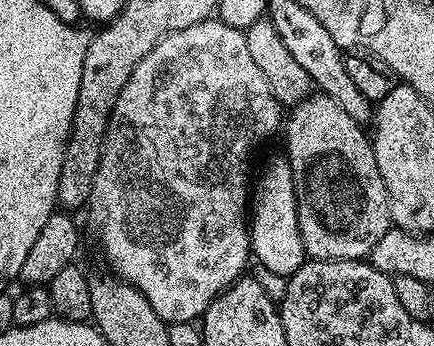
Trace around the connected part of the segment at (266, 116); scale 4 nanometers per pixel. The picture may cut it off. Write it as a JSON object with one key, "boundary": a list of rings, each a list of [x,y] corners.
{"boundary":[[[209,20],[206,22],[199,22],[198,24],[190,24],[190,28],[182,28],[170,36],[158,40],[158,44],[154,44],[154,48],[150,48],[150,52],[146,52],[146,56],[142,56],[142,60],[138,60],[134,72],[130,72],[130,80],[126,80],[126,84],[122,88],[122,92],[114,104],[112,115],[108,121],[108,131],[104,137],[104,151],[100,157],[100,167],[94,176],[94,184],[92,185],[90,211],[92,210],[92,218],[96,221],[97,228],[100,229],[100,246],[104,249],[105,260],[108,261],[107,269],[115,274],[116,277],[121,278],[122,281],[129,282],[134,288],[138,288],[138,292],[142,292],[142,296],[146,296],[146,300],[150,300],[150,308],[154,308],[154,312],[158,312],[158,316],[163,322],[169,324],[173,322],[195,323],[197,319],[203,315],[204,309],[207,308],[207,306],[209,306],[224,289],[231,286],[237,278],[241,277],[241,275],[249,269],[252,240],[250,237],[250,178],[248,182],[248,161],[252,158],[252,149],[254,149],[255,146],[262,145],[263,142],[275,132],[275,130],[277,133],[277,131],[281,129],[282,114],[280,118],[280,113],[282,113],[280,101],[274,96],[270,84],[266,84],[266,76],[262,76],[262,71],[254,64],[254,60],[251,58],[250,52],[246,48],[244,30],[230,27],[219,20]]]}

